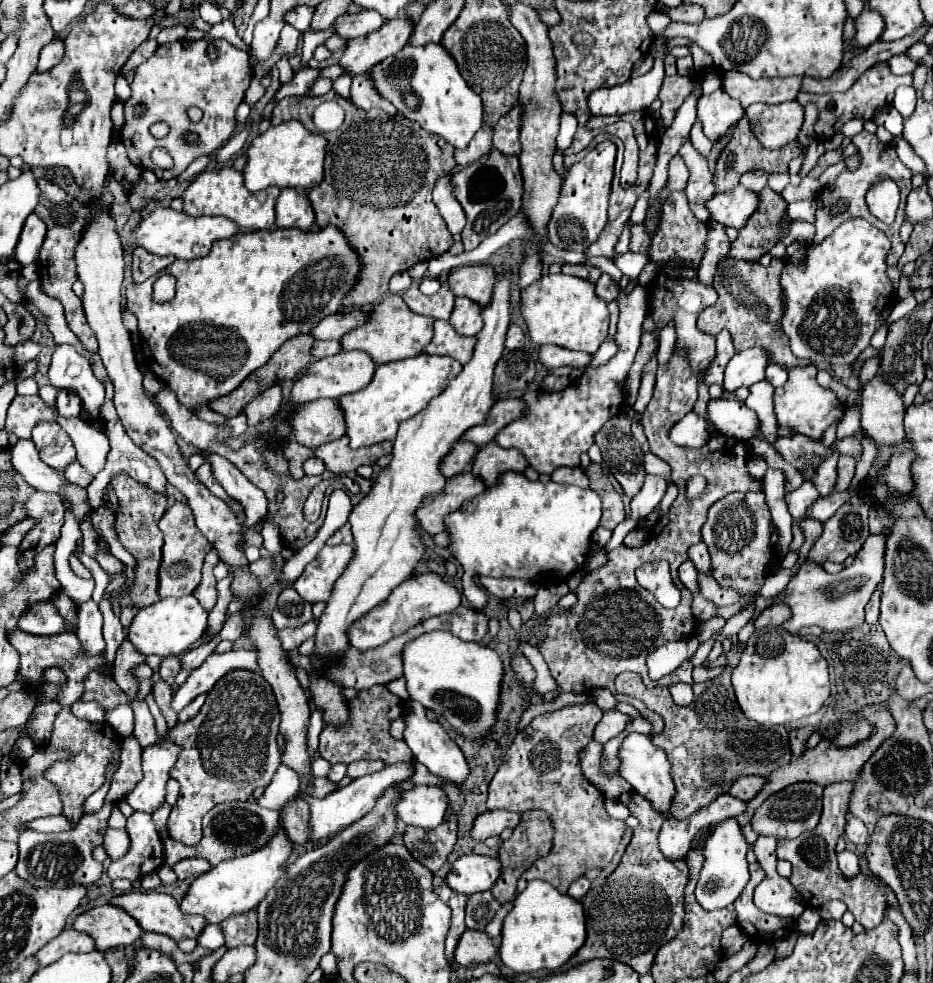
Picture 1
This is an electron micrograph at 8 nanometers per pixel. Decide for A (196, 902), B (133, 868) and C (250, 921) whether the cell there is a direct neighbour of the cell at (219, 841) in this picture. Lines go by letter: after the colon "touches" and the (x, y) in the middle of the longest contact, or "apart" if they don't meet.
A: touches (248, 853)
B: touches (163, 850)
C: apart

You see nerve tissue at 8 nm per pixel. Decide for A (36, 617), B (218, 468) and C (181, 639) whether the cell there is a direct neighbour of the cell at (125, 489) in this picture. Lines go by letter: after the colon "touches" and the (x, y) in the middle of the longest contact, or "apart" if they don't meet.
A: apart
B: apart
C: touches (141, 608)

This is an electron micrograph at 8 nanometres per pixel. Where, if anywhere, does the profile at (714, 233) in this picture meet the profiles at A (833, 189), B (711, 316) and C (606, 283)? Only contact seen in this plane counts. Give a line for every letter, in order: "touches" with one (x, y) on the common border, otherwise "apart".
A: apart
B: touches (715, 269)
C: apart

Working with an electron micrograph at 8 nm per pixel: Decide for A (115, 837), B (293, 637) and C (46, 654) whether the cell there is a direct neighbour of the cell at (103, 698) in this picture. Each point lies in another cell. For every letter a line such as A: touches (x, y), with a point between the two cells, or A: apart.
A: apart
B: apart
C: touches (88, 673)

